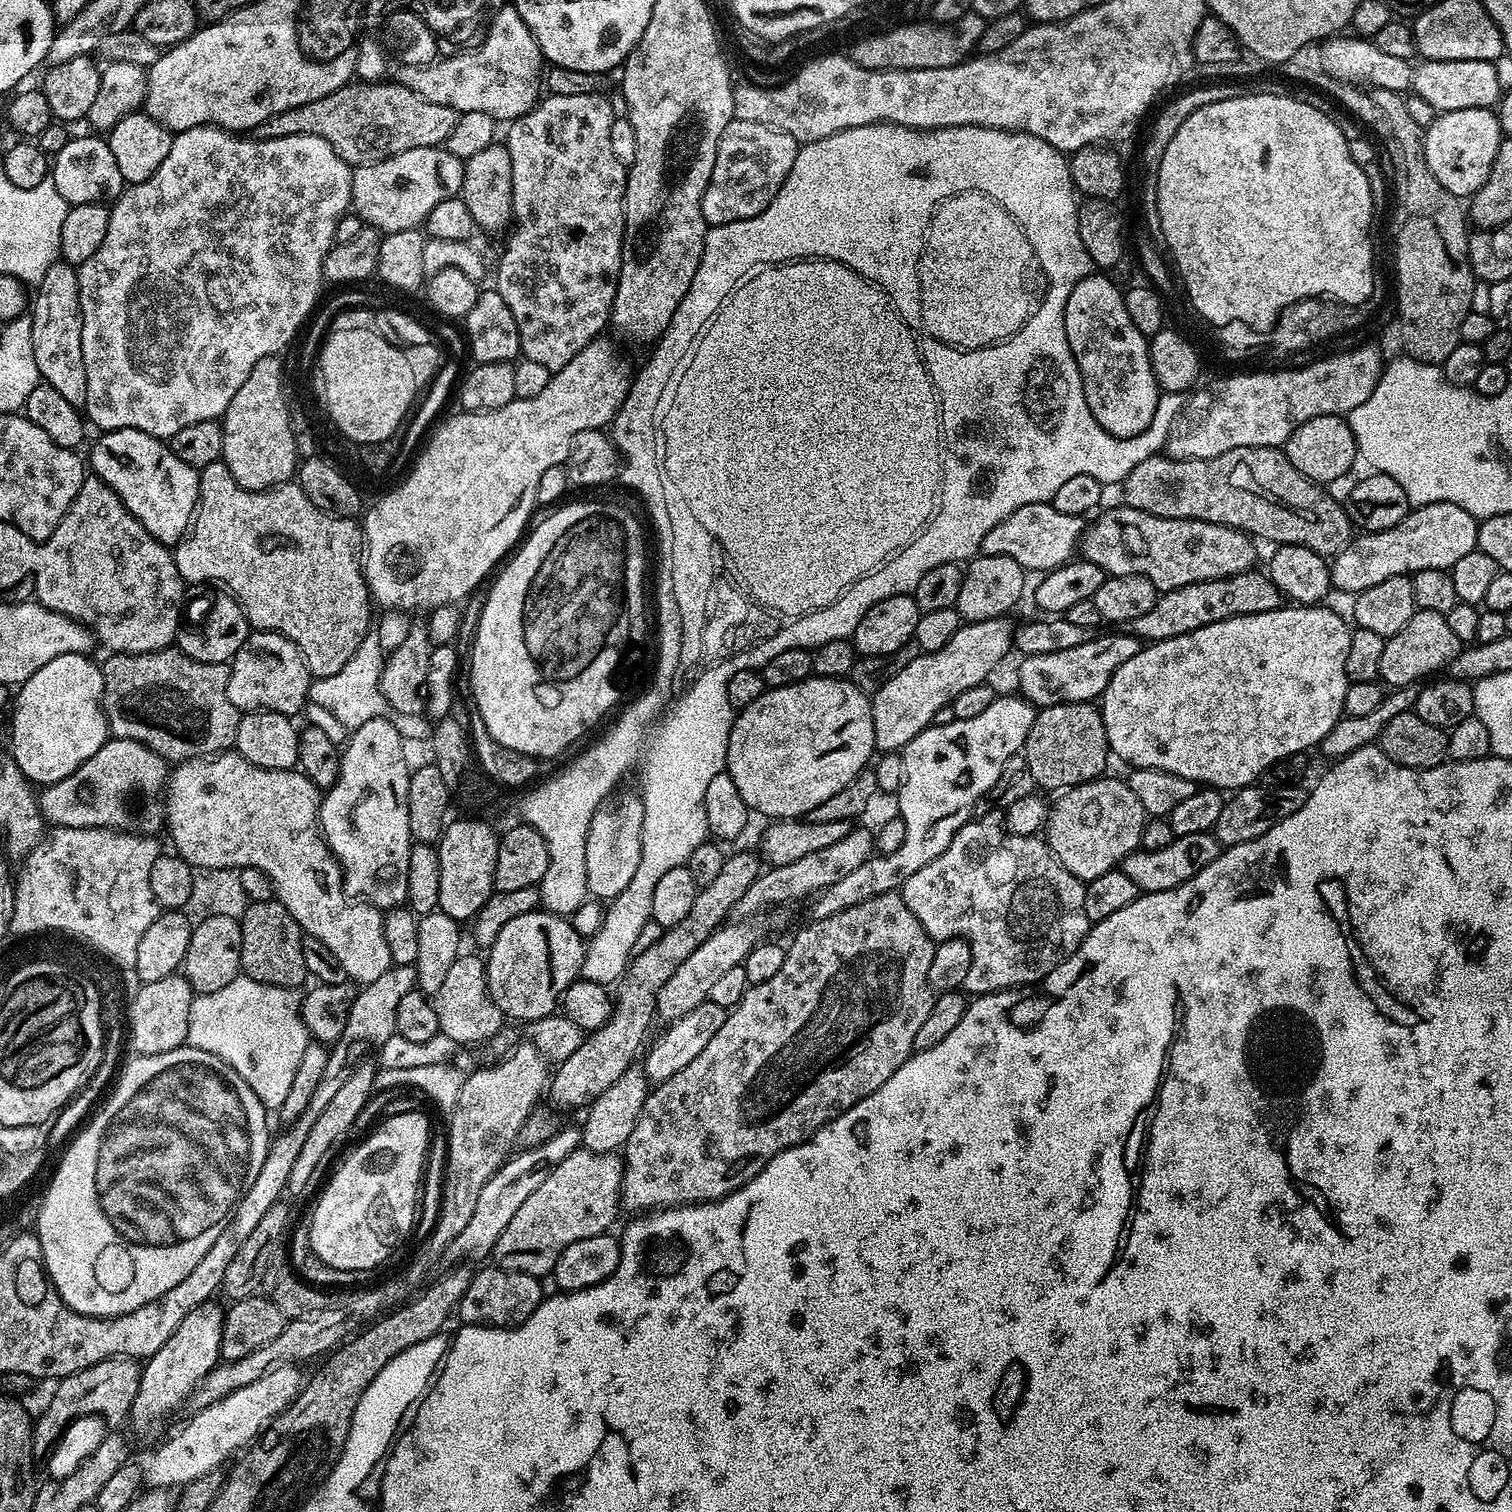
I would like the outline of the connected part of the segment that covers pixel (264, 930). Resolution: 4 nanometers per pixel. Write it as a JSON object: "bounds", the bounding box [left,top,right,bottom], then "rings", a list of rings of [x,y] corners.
{"bounds":[239,898,309,988],"rings":[[[273,898],[266,901],[254,901],[247,905],[243,916],[239,919],[242,930],[242,950],[240,951],[240,966],[243,975],[270,986],[279,988],[301,987],[303,980],[309,979],[306,961],[302,958],[302,938],[298,922]]]}

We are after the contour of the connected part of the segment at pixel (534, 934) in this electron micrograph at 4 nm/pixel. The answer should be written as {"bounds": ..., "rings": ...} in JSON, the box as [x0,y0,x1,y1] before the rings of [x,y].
{"bounds":[486,910,586,1022],"rings":[[[537,910],[518,914],[498,930],[498,938],[486,952],[488,993],[509,1021],[531,1022],[553,1015],[564,991],[581,979],[586,940],[576,933],[572,922],[555,912]]]}

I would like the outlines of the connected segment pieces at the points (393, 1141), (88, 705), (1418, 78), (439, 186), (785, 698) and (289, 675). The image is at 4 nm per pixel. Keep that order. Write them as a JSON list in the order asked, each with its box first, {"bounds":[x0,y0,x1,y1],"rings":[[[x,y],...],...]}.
[{"bounds":[308,1112,428,1270],"rings":[[[400,1112],[392,1116],[377,1132],[372,1132],[340,1165],[328,1180],[324,1193],[316,1200],[316,1209],[308,1224],[308,1237],[314,1254],[338,1270],[376,1270],[396,1248],[416,1220],[416,1195],[420,1192],[420,1175],[428,1156],[428,1120],[420,1112]]]},{"bounds":[11,654,110,786],"rings":[[[62,654],[54,662],[46,662],[24,684],[19,685],[14,696],[12,716],[11,760],[33,785],[47,786],[74,774],[82,762],[94,758],[98,750],[110,739],[108,720],[104,716],[104,674],[99,663],[88,660],[85,654]]]},{"bounds":[1411,60,1502,114],"rings":[[[1424,60],[1412,69],[1411,91],[1430,102],[1437,114],[1450,110],[1495,109],[1502,95],[1495,63],[1490,60]]]},{"bounds":[350,147,463,234],"rings":[[[443,147],[406,150],[406,154],[391,156],[377,164],[362,164],[353,171],[350,208],[367,227],[373,228],[381,234],[401,232],[411,228],[419,229],[439,203],[453,199],[459,193],[463,173],[463,163],[456,156],[450,155]]]},{"bounds":[726,674,876,822],"rings":[[[813,674],[797,684],[769,688],[750,706],[735,713],[728,735],[726,771],[734,778],[734,786],[738,786],[738,794],[742,794],[749,810],[779,822],[807,817],[814,806],[822,806],[826,798],[850,786],[857,774],[869,767],[872,752],[876,751],[869,693],[859,692],[851,679]]]},{"bounds":[228,631,310,718],"rings":[[[253,631],[242,642],[238,654],[230,661],[228,697],[241,713],[281,712],[293,718],[309,703],[308,685],[310,673],[304,664],[304,656],[285,636],[278,632]]]}]

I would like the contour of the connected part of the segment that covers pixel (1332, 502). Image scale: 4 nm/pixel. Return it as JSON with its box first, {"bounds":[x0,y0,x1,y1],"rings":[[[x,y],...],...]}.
{"bounds":[1122,448,1354,556],"rings":[[[1235,448],[1218,458],[1205,460],[1175,460],[1167,454],[1157,454],[1138,462],[1122,482],[1123,503],[1134,510],[1175,520],[1201,520],[1225,524],[1246,532],[1257,541],[1269,540],[1269,545],[1297,544],[1314,550],[1318,555],[1337,556],[1354,539],[1354,525],[1348,519],[1345,505],[1340,504],[1315,480],[1307,480],[1286,459],[1280,448]]]}

